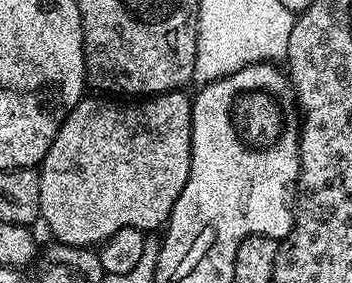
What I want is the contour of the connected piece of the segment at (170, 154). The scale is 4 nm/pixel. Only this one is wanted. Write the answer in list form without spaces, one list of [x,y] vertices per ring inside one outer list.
[[[185,90],[164,91],[161,95],[143,98],[141,101],[111,101],[106,97],[94,97],[90,99],[83,97],[68,113],[68,117],[60,125],[48,153],[42,158],[37,168],[38,180],[40,181],[40,209],[38,214],[41,222],[46,222],[48,230],[54,234],[53,238],[60,243],[67,243],[73,247],[97,248],[112,233],[116,233],[125,227],[135,227],[143,233],[154,233],[154,230],[161,228],[169,219],[172,209],[176,205],[176,197],[180,197],[180,189],[188,181],[190,172],[190,142],[192,141],[192,99]]]

